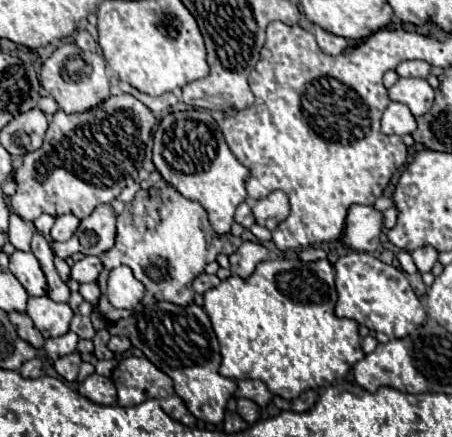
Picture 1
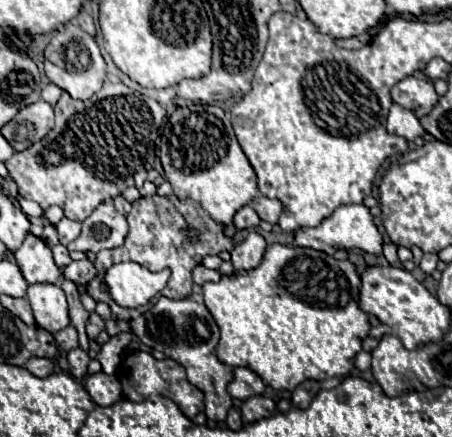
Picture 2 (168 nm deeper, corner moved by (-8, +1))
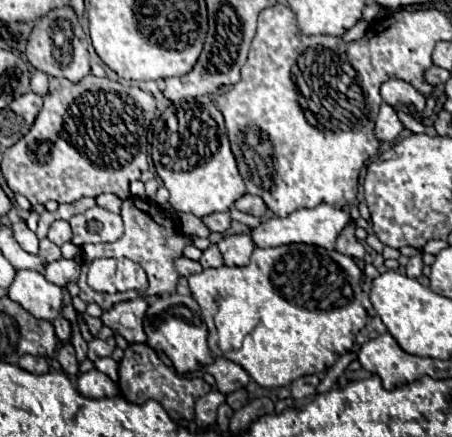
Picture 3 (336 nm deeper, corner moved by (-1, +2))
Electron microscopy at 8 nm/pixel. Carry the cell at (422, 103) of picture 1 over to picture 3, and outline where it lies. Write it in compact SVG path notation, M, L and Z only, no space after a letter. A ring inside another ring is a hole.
M389 79L381 85L381 97L395 111L405 111L417 115L425 109L425 95L421 95L413 85L401 79Z

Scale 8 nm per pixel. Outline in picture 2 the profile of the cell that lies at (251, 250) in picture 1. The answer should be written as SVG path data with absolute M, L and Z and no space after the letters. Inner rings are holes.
M250 232L244 242L232 250L232 264L236 270L252 270L262 262L268 244L258 232Z

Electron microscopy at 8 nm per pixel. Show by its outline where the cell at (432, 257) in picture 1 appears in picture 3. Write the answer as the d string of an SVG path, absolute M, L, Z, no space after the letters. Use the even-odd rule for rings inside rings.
M419 253L419 255L415 255L415 257L411 257L405 269L407 269L407 275L409 275L409 277L417 279L417 277L421 275L421 269L423 269L423 261L421 261L421 253Z

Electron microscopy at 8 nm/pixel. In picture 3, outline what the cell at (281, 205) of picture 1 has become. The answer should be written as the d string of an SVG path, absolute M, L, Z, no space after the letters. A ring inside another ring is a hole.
M245 193L243 197L239 197L235 201L235 207L243 213L249 213L249 215L255 215L255 217L263 217L263 213L267 211L267 205L261 197L257 195L251 195L251 193Z

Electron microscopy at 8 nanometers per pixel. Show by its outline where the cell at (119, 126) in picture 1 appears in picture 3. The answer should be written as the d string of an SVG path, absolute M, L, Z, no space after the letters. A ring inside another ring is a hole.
M87 75L87 77L83 77L77 83L71 83L67 79L55 79L55 77L51 77L49 79L49 93L43 97L43 107L41 107L35 123L31 125L29 133L25 137L21 137L15 145L11 145L9 149L3 151L3 161L1 161L3 177L5 177L5 181L7 181L7 185L11 187L13 193L25 195L31 203L45 203L49 199L55 199L57 203L63 205L63 203L77 201L81 197L97 197L101 193L115 193L117 197L125 200L131 196L129 190L130 179L140 179L142 171L149 169L147 161L147 133L149 133L149 127L151 127L151 119L153 117L155 117L155 99L153 99L151 93L141 91L139 87L125 87L125 85L117 83L117 81L111 81L107 77L95 77L95 75Z

